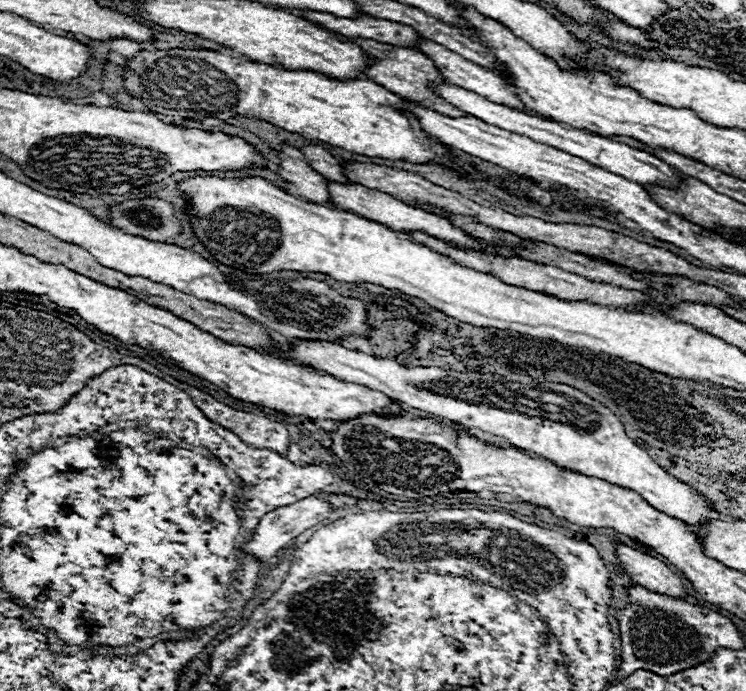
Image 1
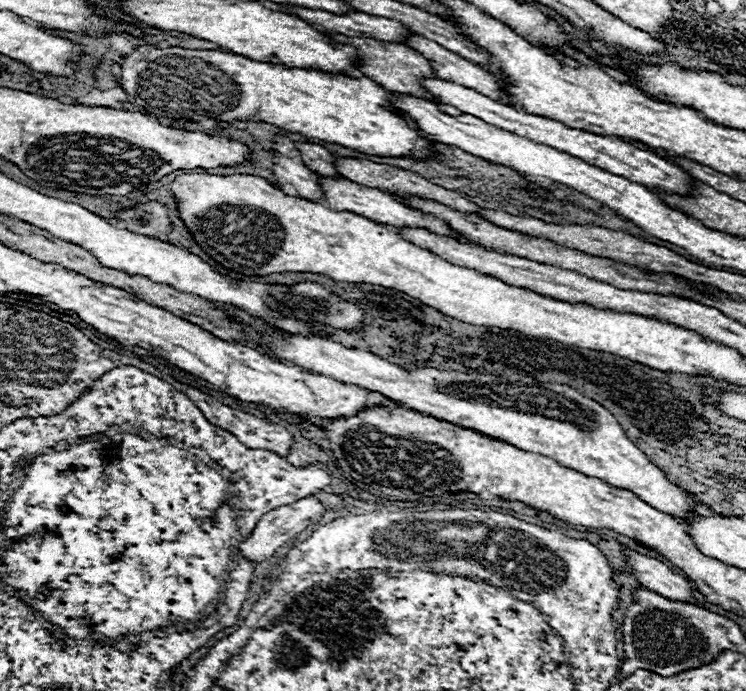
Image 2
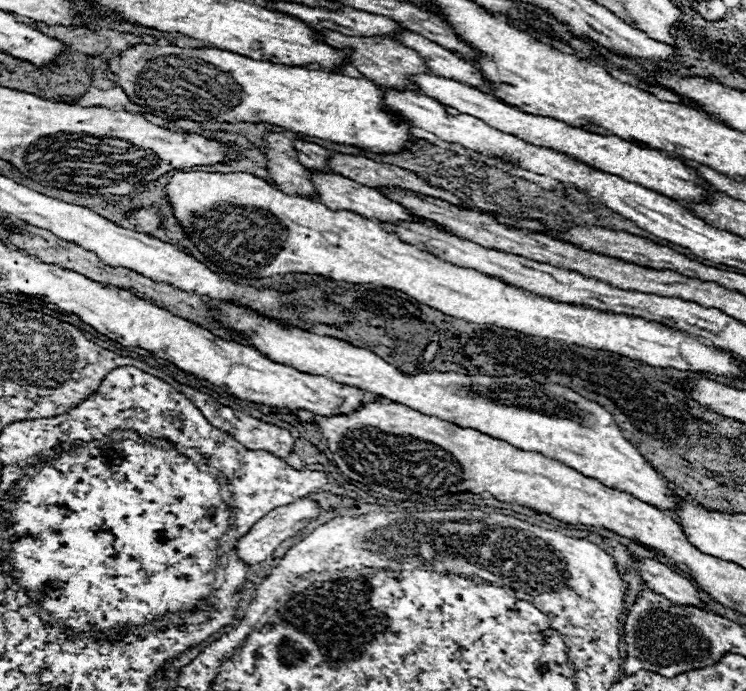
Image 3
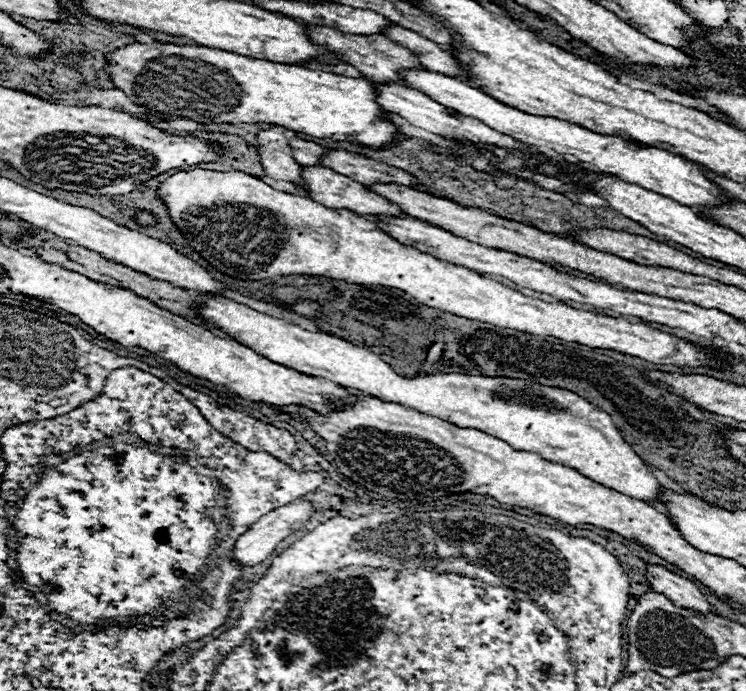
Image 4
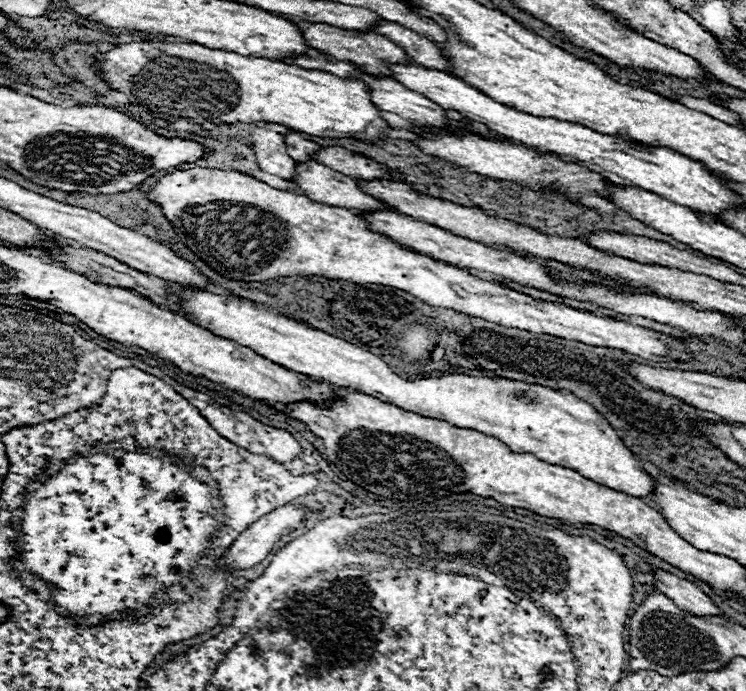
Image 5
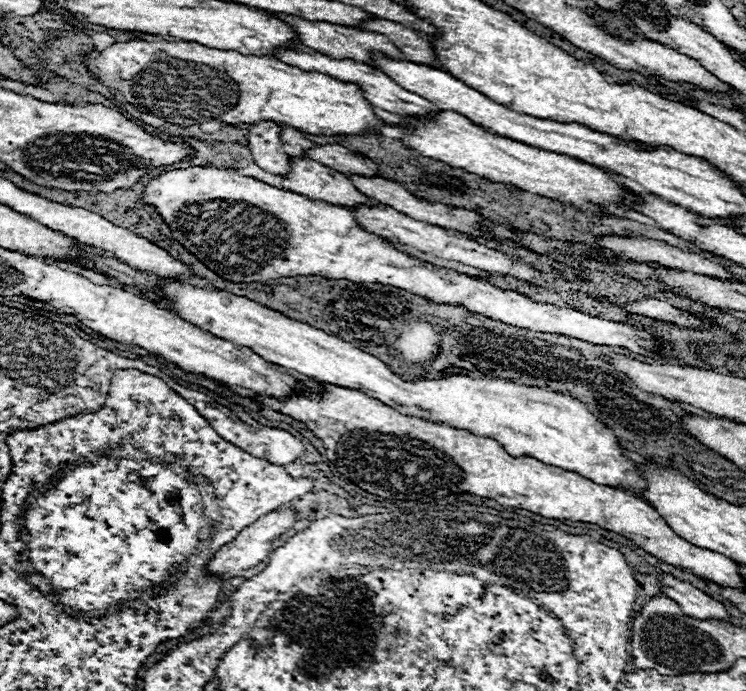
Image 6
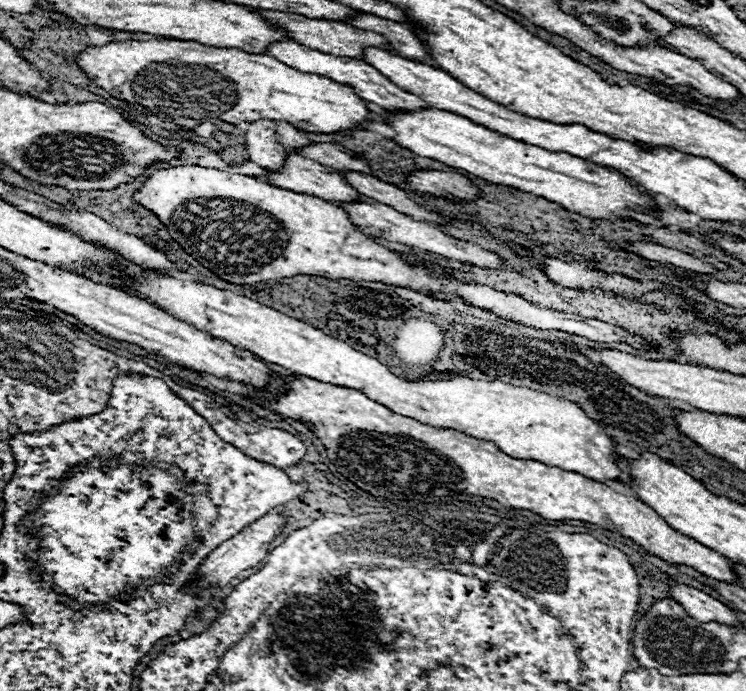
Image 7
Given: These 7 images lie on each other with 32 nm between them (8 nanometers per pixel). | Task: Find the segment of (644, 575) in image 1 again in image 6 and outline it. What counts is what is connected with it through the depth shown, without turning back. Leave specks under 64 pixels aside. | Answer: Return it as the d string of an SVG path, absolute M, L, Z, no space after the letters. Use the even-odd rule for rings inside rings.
M662 572L662 586L664 586L664 594L668 598L672 598L676 604L680 604L684 608L684 612L694 616L696 620L716 618L716 620L730 622L730 614L724 608L724 604L716 602L702 590L698 590L686 582L680 582L678 578L674 578L666 572Z

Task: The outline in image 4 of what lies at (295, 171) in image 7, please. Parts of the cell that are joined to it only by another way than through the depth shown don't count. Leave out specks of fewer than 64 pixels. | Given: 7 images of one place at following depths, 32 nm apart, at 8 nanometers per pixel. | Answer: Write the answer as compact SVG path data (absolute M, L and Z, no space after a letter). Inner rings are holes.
M302 166L302 180L308 196L326 204L328 208L350 208L362 216L368 214L394 214L406 216L396 204L368 192L362 184L342 176L326 166Z

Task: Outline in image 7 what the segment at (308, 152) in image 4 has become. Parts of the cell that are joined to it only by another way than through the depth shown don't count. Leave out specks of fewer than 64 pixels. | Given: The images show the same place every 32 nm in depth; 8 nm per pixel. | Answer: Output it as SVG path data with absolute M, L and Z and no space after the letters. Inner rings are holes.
M276 122L276 132L278 132L278 140L282 146L286 148L298 148L298 146L306 146L310 144L310 140L300 134L292 124L288 122Z

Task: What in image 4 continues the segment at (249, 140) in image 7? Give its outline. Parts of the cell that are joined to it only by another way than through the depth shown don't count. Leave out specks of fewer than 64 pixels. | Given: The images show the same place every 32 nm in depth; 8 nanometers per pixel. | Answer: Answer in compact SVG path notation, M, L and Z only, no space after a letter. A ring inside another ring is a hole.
M270 124L270 128L264 128L256 134L256 150L262 160L262 170L276 180L286 180L294 182L296 186L300 184L300 166L298 162L290 156L288 148L288 138L294 132L290 132L284 126Z

